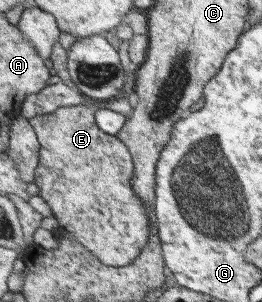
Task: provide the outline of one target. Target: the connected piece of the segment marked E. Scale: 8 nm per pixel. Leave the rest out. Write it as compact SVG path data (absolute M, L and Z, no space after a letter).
M88 106L62 107L54 113L31 119L41 142L40 164L34 183L40 190L40 196L53 208L60 226L108 266L128 266L149 245L152 237L151 220L147 204L142 204L140 195L132 188L132 176L135 174L133 154L121 138L106 134L98 126L96 112Z

